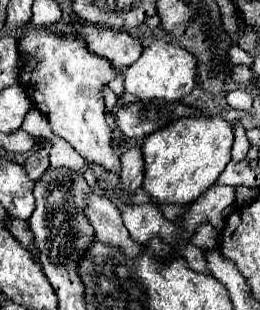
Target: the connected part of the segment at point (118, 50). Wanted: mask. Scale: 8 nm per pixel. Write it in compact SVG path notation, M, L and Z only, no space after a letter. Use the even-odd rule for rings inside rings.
M73 24L71 32L77 32L85 40L87 48L91 48L91 52L111 60L119 70L129 68L143 52L141 40L131 38L129 32L87 24Z

